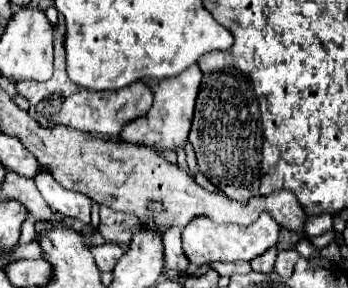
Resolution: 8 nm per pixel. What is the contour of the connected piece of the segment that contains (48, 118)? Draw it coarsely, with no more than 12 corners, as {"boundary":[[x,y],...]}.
{"boundary":[[65,27],[55,29],[55,73],[17,93],[43,127],[117,137],[143,117],[143,83],[87,91],[65,73]]}

